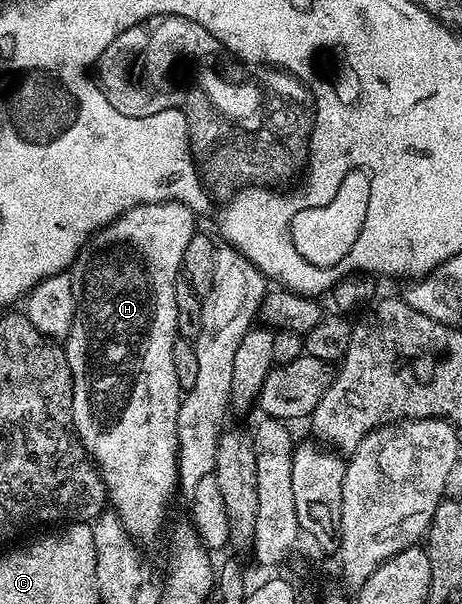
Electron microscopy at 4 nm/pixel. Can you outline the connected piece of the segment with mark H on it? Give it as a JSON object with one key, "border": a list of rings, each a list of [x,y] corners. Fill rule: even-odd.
{"border":[[[175,201],[170,203],[139,203],[126,213],[122,213],[113,223],[107,223],[100,231],[96,232],[88,244],[76,255],[76,261],[70,268],[74,293],[76,294],[76,316],[74,325],[70,329],[66,340],[66,354],[70,373],[72,374],[72,424],[76,426],[76,435],[80,443],[87,449],[88,454],[96,468],[100,471],[100,480],[108,490],[108,501],[111,510],[122,521],[133,540],[148,539],[160,531],[164,523],[164,514],[168,511],[168,502],[172,494],[178,491],[178,409],[182,398],[182,388],[178,377],[174,373],[174,341],[178,338],[176,334],[176,318],[178,309],[176,304],[176,278],[179,280],[184,265],[184,254],[186,245],[190,245],[190,237],[197,234],[197,216],[192,208],[184,203]]]}

